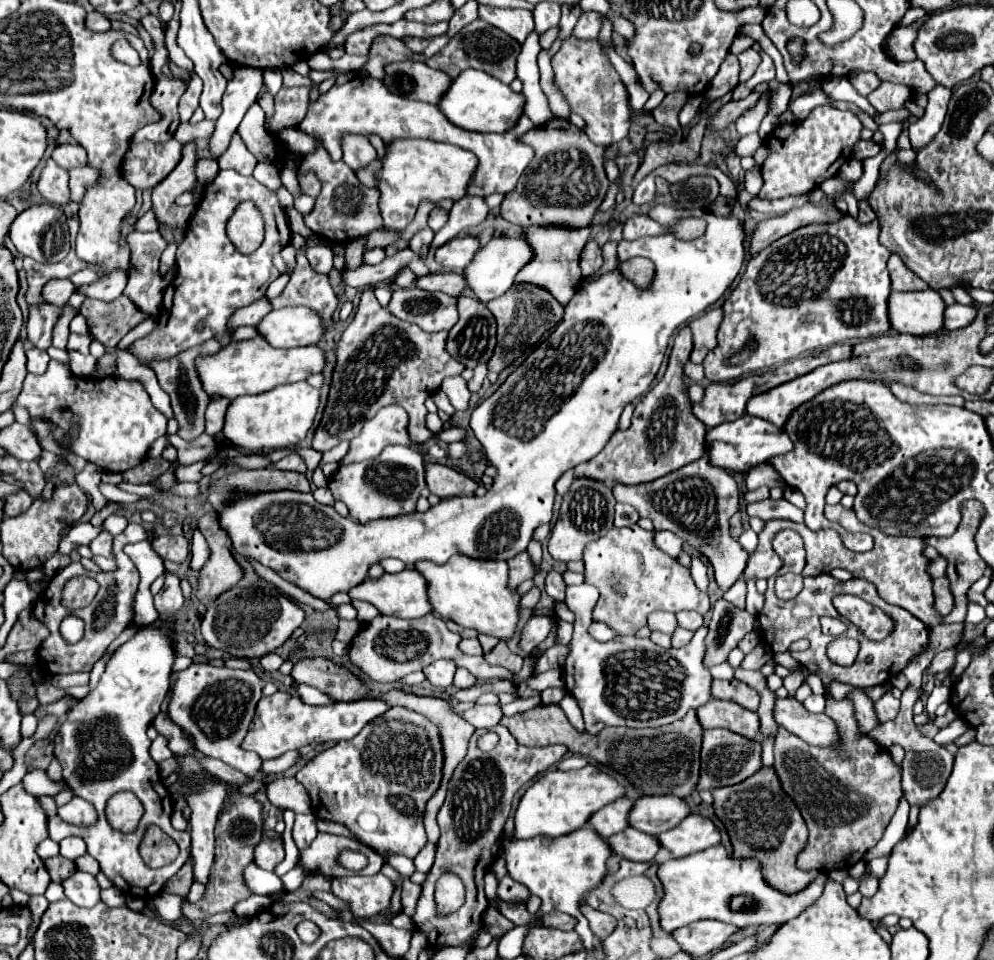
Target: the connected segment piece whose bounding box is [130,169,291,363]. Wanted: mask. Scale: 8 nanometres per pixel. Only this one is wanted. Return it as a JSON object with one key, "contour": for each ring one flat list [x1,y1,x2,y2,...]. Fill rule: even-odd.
{"contour":[[234,169,220,171,208,185,208,193,204,193,204,201,200,201,200,207,188,223,186,237,176,251,178,277,164,291,164,307,156,327,146,337,136,339,130,345,130,353,140,363,152,363,170,359,180,351,202,345,209,339,218,340,222,347,228,345,234,332,227,326,228,320,236,309,264,297,268,285,280,275,272,265,272,253,289,244,290,235,286,213,280,207,276,193,264,189,264,185,254,177,244,177],[252,197,258,197,256,203,264,213,264,241,254,253,242,255,226,235,226,221,240,201],[196,321,204,321,204,329,200,333,196,333]]}

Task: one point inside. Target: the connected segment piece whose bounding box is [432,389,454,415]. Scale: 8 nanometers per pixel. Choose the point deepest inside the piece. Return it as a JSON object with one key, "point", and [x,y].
{"point":[440,399]}

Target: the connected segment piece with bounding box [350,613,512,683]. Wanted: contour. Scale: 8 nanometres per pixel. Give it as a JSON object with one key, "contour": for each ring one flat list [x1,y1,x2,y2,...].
{"contour":[[434,613,424,615,420,619,396,619,388,615,378,615,370,623,362,627,362,631,356,635,354,643,350,645,350,659,356,663,366,675,370,675,374,681,388,683,388,681,398,681,406,677,408,673,422,671,428,667,432,661,438,659,454,659,458,667,466,667,474,677,480,679,508,679,512,681,512,673,506,671,504,667,494,667,488,665,482,655,478,657,468,657,460,653,458,649,460,635,452,633,444,619,436,617]]}

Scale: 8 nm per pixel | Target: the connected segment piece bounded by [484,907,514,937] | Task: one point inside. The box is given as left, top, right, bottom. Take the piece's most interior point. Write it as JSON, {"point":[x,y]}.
{"point":[498,924]}

